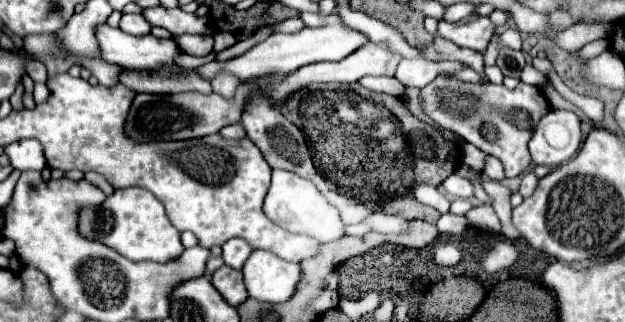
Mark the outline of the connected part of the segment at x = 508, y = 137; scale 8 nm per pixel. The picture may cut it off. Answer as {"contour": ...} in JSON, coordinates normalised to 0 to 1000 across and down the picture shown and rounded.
{"contour":[[[699,236],[674,280],[677,342],[702,391],[728,410],[776,478],[802,497],[808,547],[821,553],[840,534],[840,447],[846,441],[862,366],[878,348],[878,317],[866,273],[834,255],[824,280],[805,261],[747,261],[731,242]]]}

